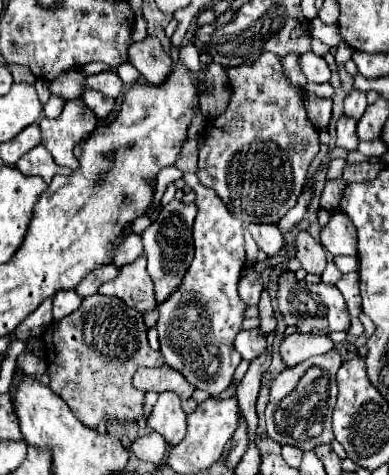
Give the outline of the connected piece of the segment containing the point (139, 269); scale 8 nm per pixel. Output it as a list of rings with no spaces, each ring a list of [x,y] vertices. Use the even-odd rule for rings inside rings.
[[[140,255],[136,261],[122,267],[120,275],[114,281],[108,281],[100,287],[102,295],[118,297],[128,307],[138,309],[142,315],[156,309],[156,295],[152,279],[146,271],[146,255]]]

